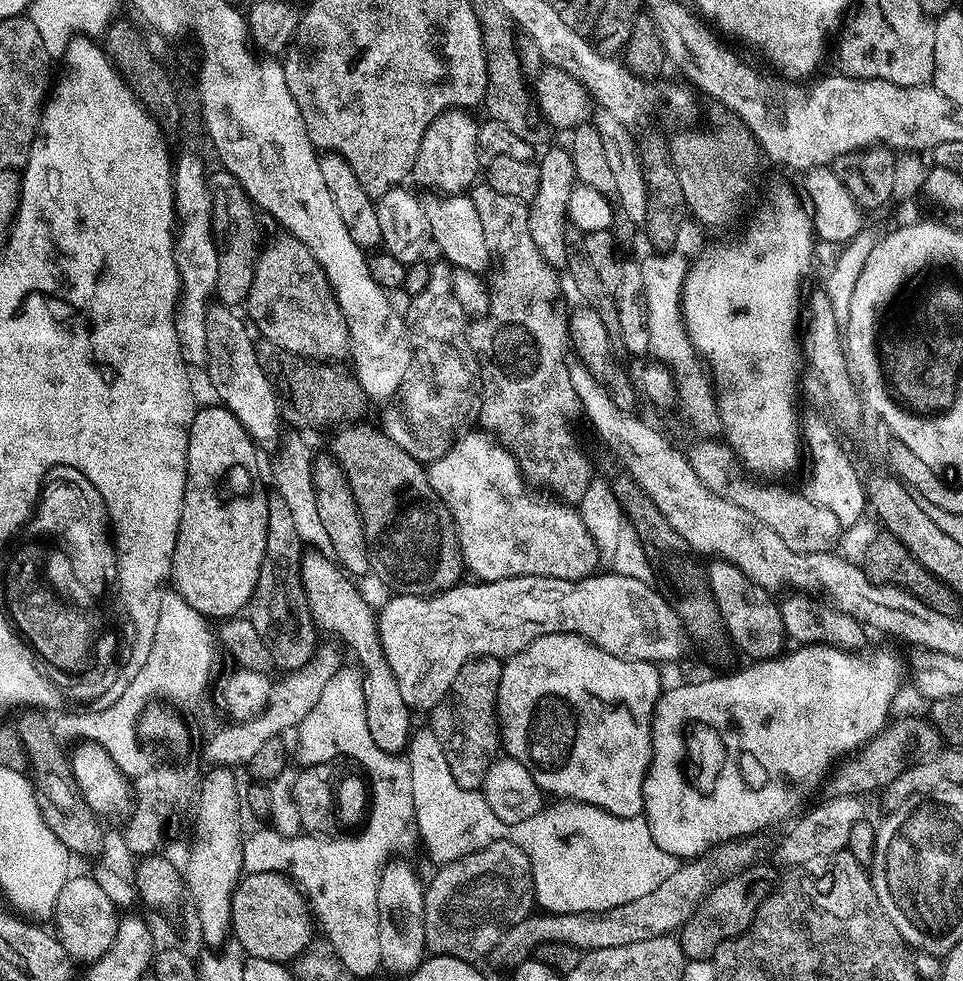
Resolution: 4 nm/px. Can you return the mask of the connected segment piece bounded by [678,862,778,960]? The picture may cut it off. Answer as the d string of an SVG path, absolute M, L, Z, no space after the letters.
M767 862L753 864L746 871L725 880L713 888L698 910L683 924L678 939L688 960L711 960L712 955L722 946L722 942L741 936L754 922L758 910L766 898L774 891L778 875Z

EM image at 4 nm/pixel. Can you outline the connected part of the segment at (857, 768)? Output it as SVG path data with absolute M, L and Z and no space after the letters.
M901 716L893 719L875 740L871 741L859 753L860 761L835 773L836 781L832 792L838 796L860 796L864 792L876 792L886 789L904 769L913 764L921 764L930 758L939 756L942 751L940 731L932 725L931 719L923 716Z

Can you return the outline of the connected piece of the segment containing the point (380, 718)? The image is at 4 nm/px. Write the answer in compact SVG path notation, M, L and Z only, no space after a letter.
M316 550L305 551L302 562L302 584L306 590L312 620L321 633L333 632L352 651L355 663L364 674L366 698L366 726L374 746L383 752L400 754L407 749L408 738L414 731L413 713L402 702L402 690L398 690L398 678L386 662L386 650L382 650L378 612L368 605L368 600L352 585L353 581L327 555Z

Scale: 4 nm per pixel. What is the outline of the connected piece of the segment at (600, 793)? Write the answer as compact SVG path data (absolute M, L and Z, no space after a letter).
M572 632L546 634L542 638L530 642L530 646L526 646L518 654L507 657L503 661L503 665L502 682L498 686L498 702L496 703L503 751L511 759L522 762L522 766L526 766L526 770L530 770L534 782L545 794L553 792L556 798L575 800L578 804L592 804L595 808L601 808L622 818L634 818L641 815L644 810L644 784L652 762L653 716L662 693L661 669L645 660L625 660L623 656L610 654L593 644L591 640L587 640L584 636L576 636Z

